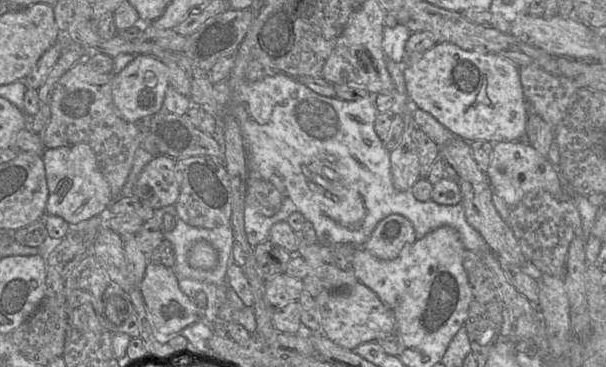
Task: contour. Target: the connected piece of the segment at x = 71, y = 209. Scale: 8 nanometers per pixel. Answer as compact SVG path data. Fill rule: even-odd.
M85 143L45 149L42 153L49 196L46 215L55 215L71 226L106 214L114 198L104 178L94 151Z

